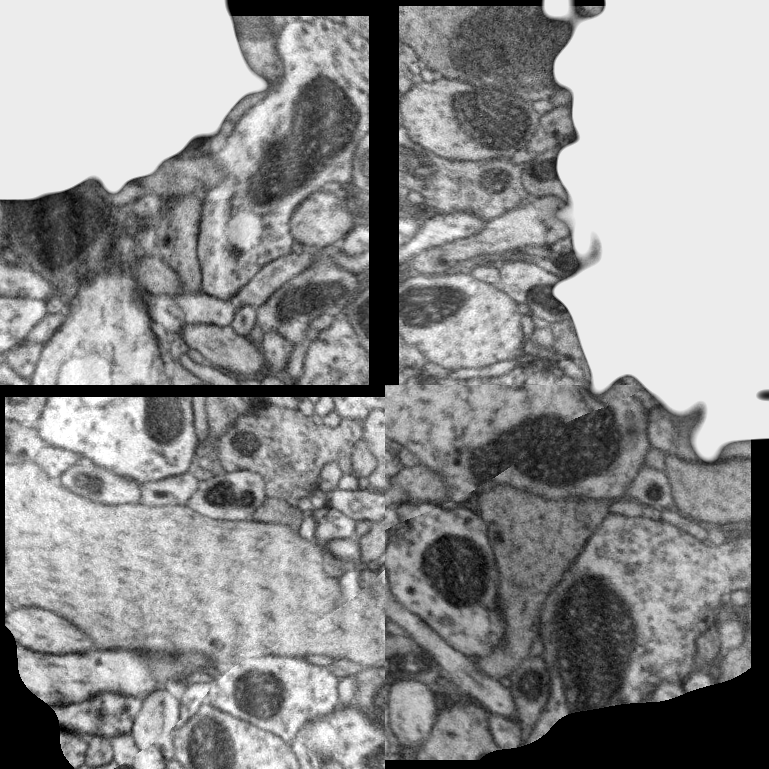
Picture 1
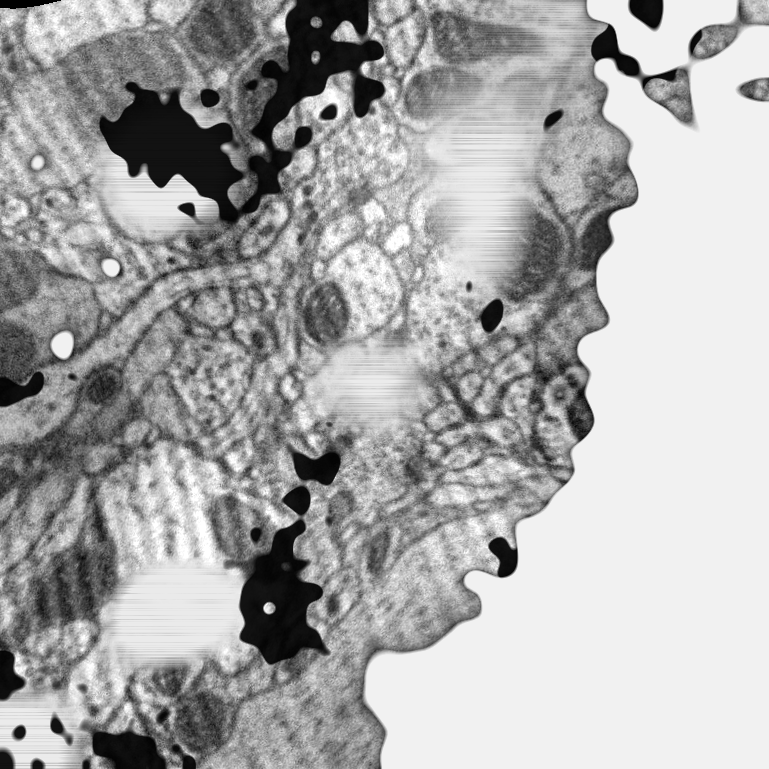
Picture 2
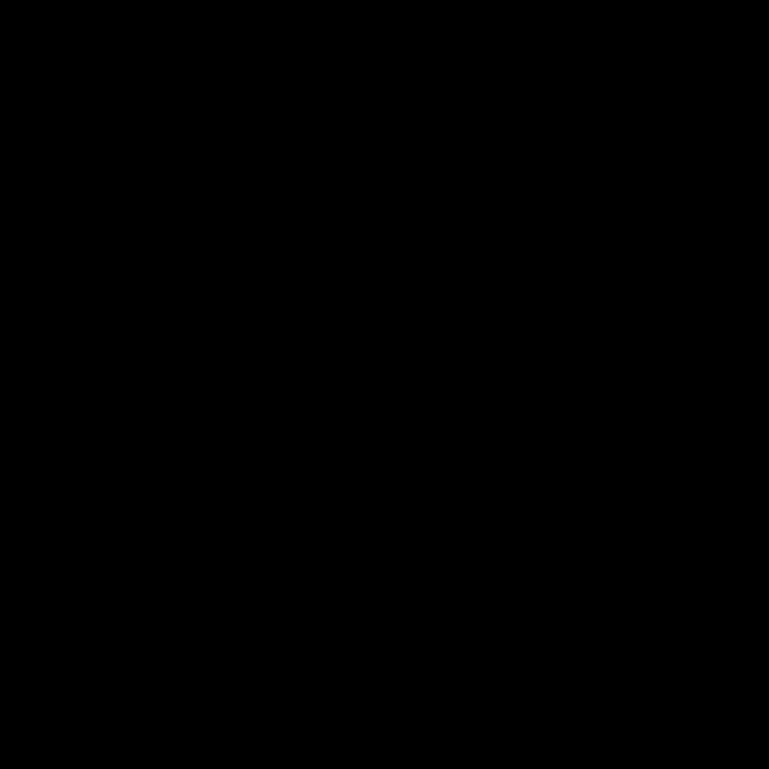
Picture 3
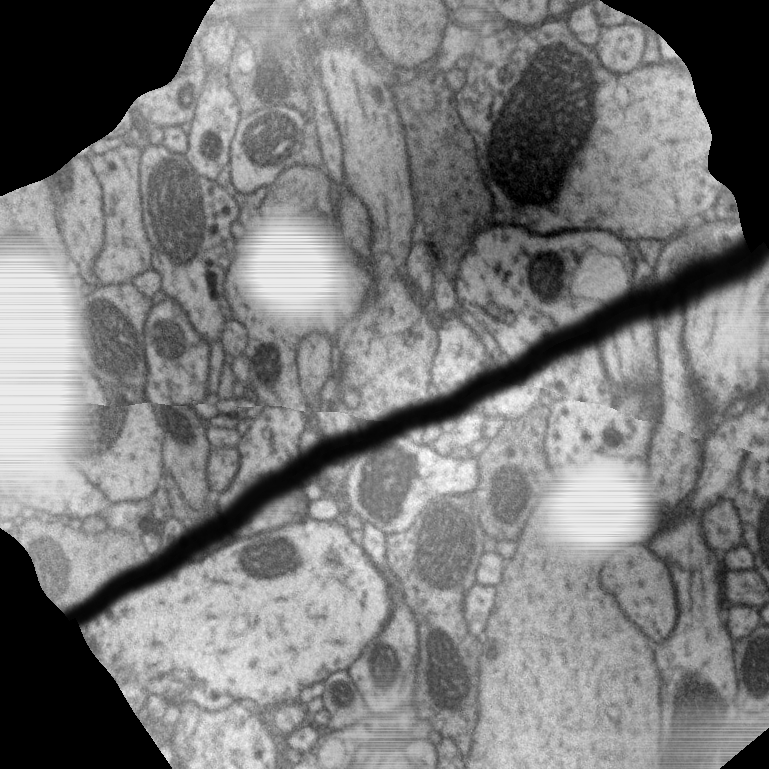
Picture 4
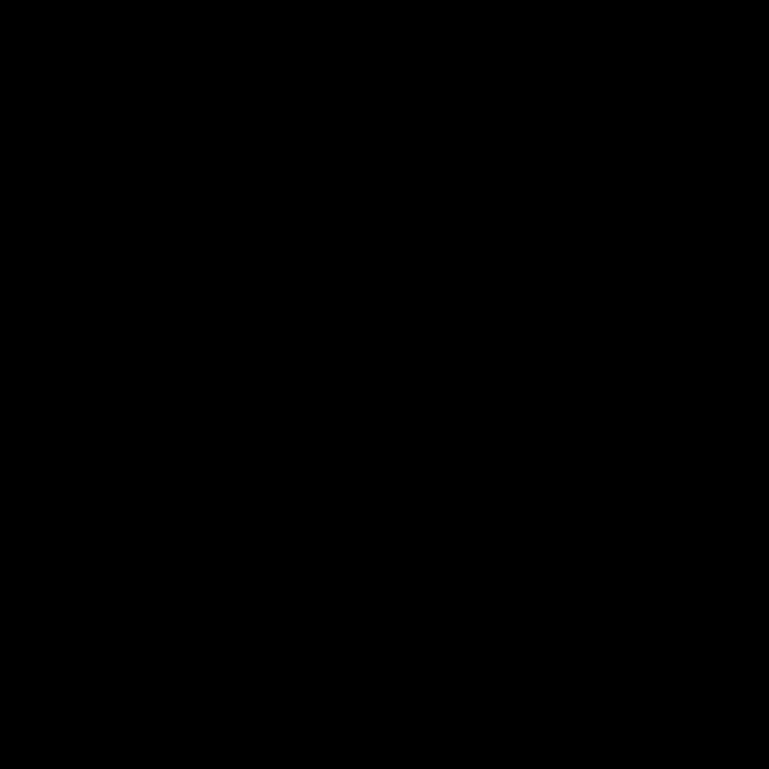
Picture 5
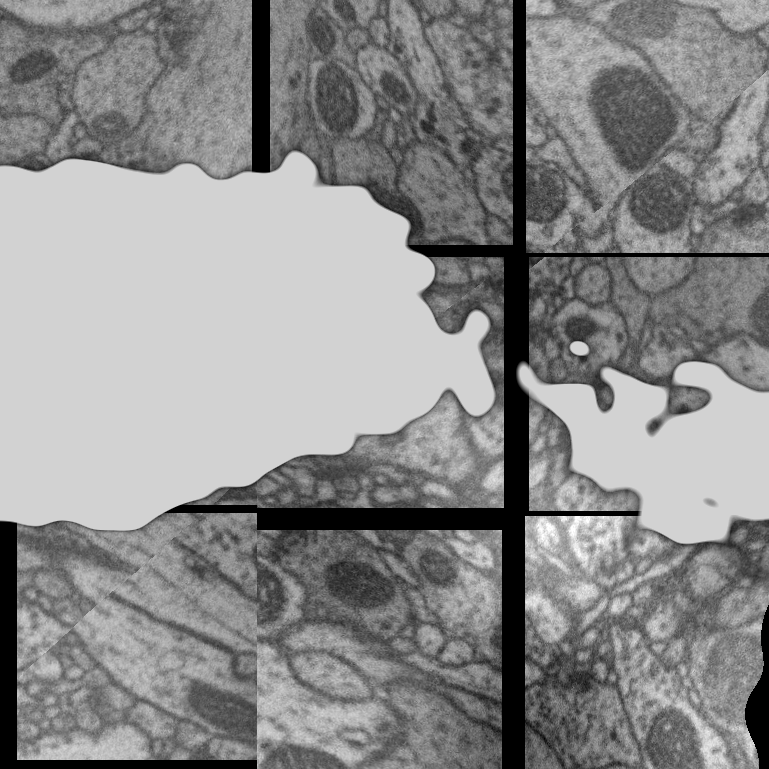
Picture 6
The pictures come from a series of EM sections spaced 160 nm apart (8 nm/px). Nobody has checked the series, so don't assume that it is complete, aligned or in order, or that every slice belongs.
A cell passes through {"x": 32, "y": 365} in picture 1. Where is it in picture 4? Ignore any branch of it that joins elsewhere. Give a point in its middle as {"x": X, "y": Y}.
{"x": 344, "y": 699}

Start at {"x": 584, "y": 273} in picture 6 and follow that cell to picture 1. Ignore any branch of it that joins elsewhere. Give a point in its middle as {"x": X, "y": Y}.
{"x": 321, "y": 220}

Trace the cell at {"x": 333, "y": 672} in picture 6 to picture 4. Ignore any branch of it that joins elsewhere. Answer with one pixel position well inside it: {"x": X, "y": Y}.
{"x": 637, "y": 575}

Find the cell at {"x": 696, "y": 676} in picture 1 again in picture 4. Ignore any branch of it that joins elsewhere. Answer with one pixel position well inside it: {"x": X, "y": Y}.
{"x": 582, "y": 21}

